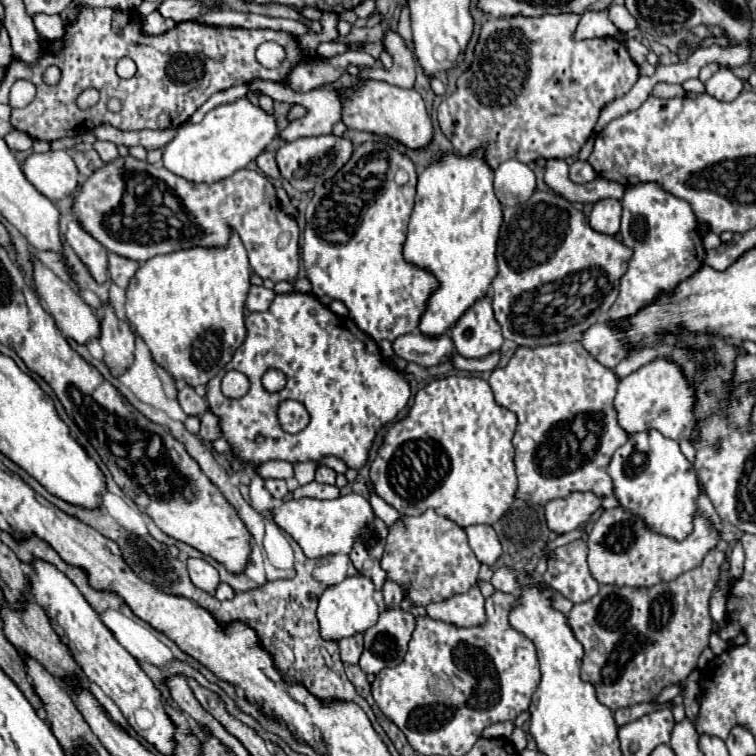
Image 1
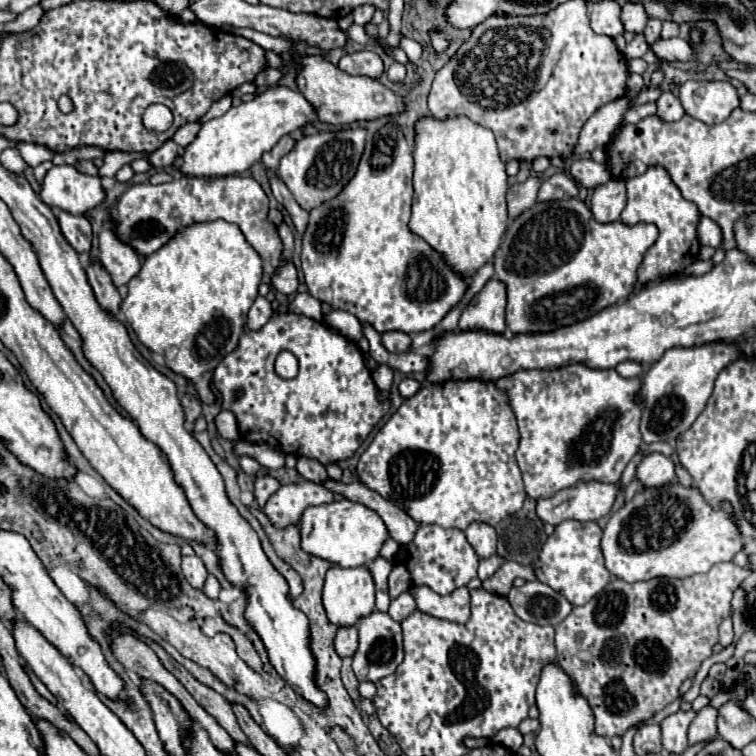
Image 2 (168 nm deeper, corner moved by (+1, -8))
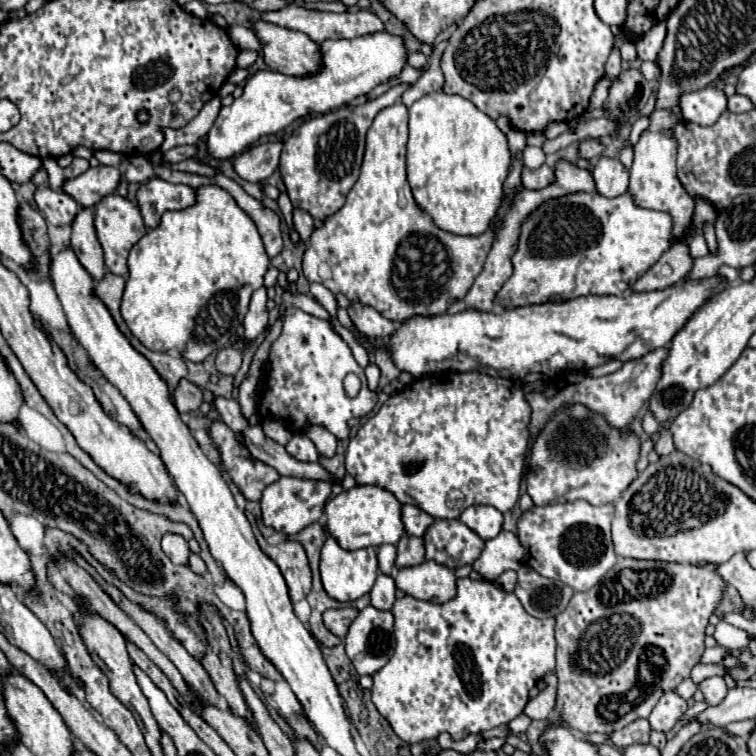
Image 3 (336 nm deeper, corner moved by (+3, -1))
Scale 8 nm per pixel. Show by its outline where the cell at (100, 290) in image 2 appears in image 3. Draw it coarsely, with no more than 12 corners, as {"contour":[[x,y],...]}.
{"contour":[[92,209],[72,223],[72,249],[82,267],[102,281],[102,245],[92,225]]}

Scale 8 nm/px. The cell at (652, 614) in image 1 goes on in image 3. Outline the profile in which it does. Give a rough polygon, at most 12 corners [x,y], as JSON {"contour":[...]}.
{"contour":[[618,559],[556,617],[584,735],[690,677],[718,565]]}

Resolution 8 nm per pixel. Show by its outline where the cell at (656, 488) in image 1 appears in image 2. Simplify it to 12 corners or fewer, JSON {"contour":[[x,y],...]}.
{"contour":[[648,454],[636,470],[644,488],[676,480],[674,462]]}

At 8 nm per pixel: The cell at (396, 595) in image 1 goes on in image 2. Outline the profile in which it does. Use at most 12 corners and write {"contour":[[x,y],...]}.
{"contour":[[404,564],[390,572],[390,598],[410,588],[410,572]]}

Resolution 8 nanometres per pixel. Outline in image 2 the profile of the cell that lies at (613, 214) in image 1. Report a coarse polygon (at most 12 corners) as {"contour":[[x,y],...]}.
{"contour":[[626,182],[594,188],[592,214],[614,222],[626,206]]}

